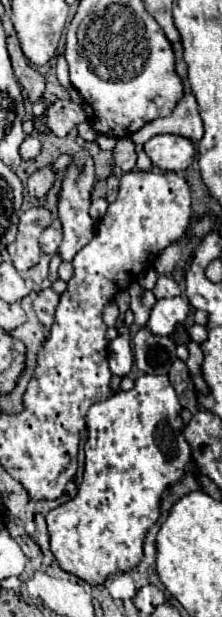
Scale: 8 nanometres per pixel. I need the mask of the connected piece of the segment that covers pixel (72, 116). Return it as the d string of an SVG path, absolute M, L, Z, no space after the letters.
M58 99L46 109L46 121L52 133L58 137L66 137L78 123L86 121L84 107L80 103L72 103L70 99Z

